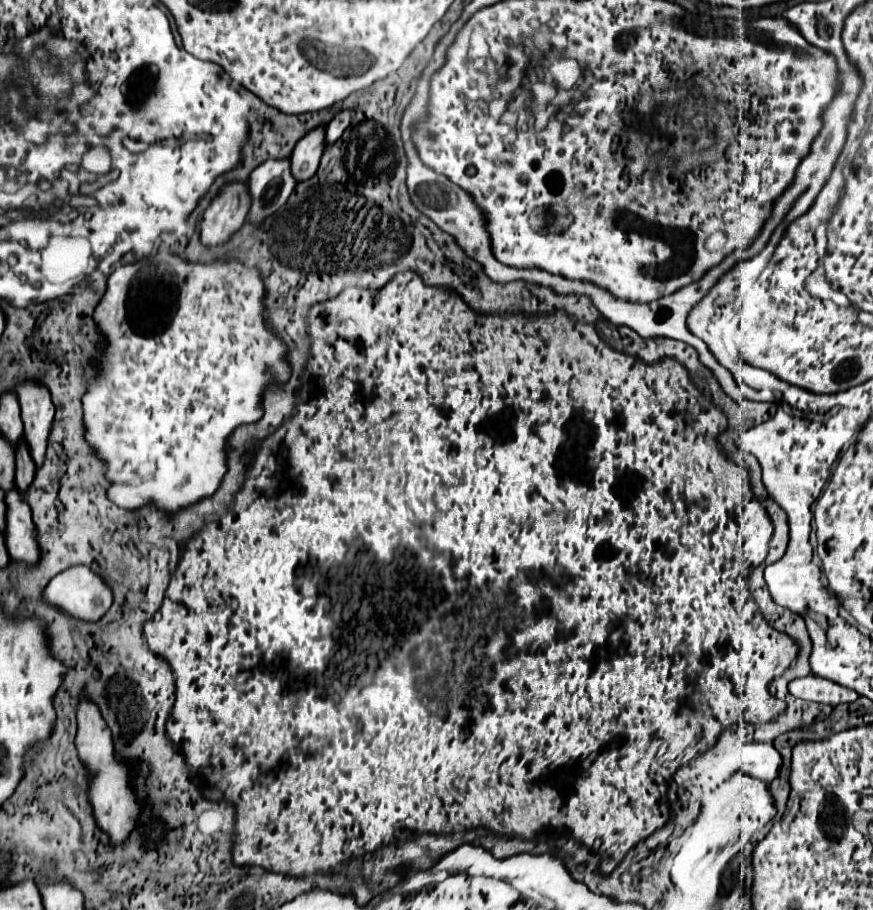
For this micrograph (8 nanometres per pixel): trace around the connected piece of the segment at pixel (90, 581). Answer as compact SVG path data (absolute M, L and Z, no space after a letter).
M75 565L75 567L61 571L55 579L49 581L47 589L43 591L43 597L45 597L47 603L57 605L67 615L79 617L83 621L97 621L97 617L103 617L113 603L113 593L111 593L109 585L85 565Z

